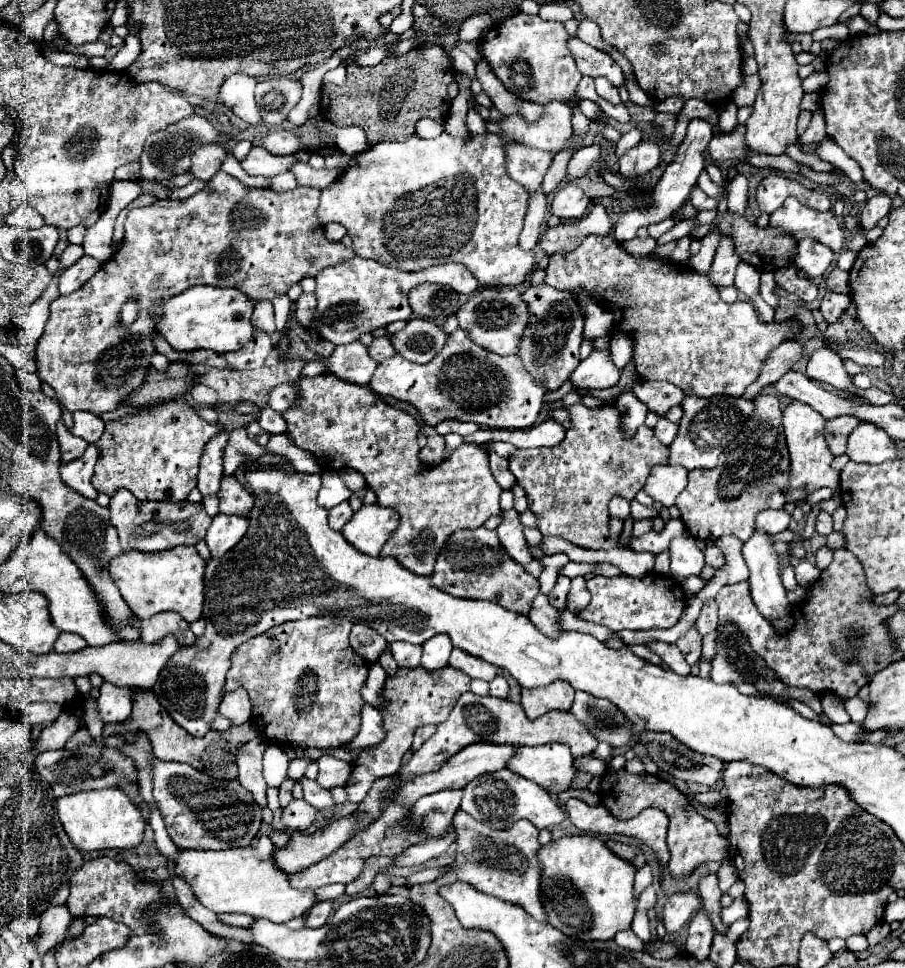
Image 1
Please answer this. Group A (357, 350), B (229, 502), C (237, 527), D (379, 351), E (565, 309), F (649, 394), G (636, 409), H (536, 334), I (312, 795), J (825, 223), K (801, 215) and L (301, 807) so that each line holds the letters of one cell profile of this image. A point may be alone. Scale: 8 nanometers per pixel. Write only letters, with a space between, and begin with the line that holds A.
A
B
C
D
E H
F
G
I
J K
L

